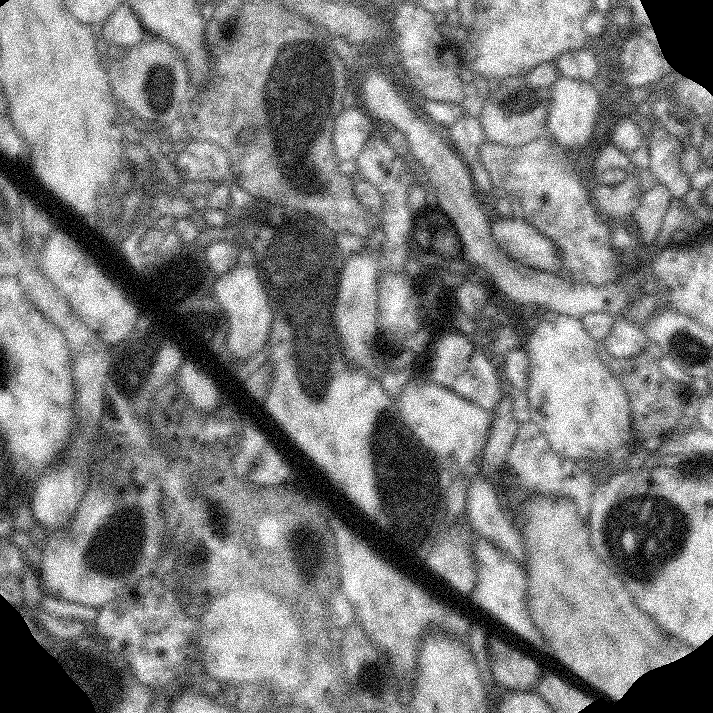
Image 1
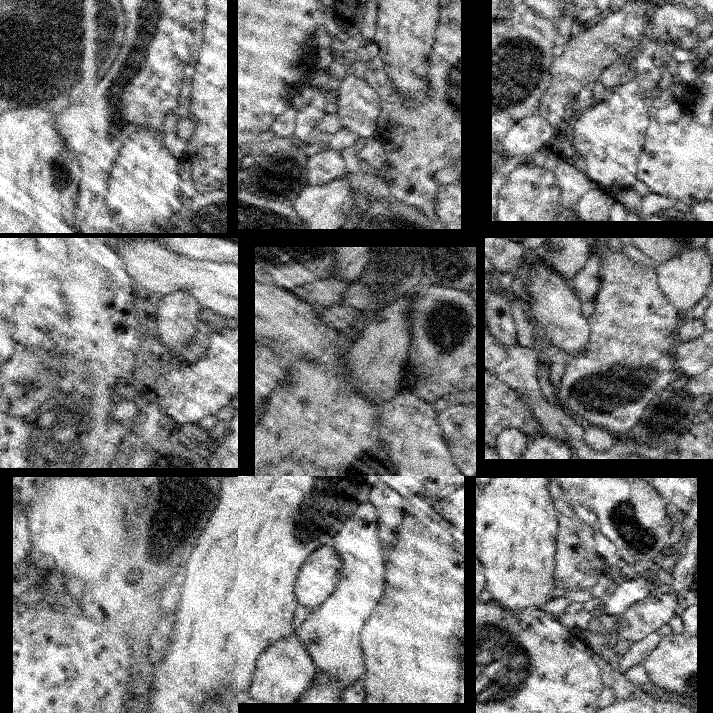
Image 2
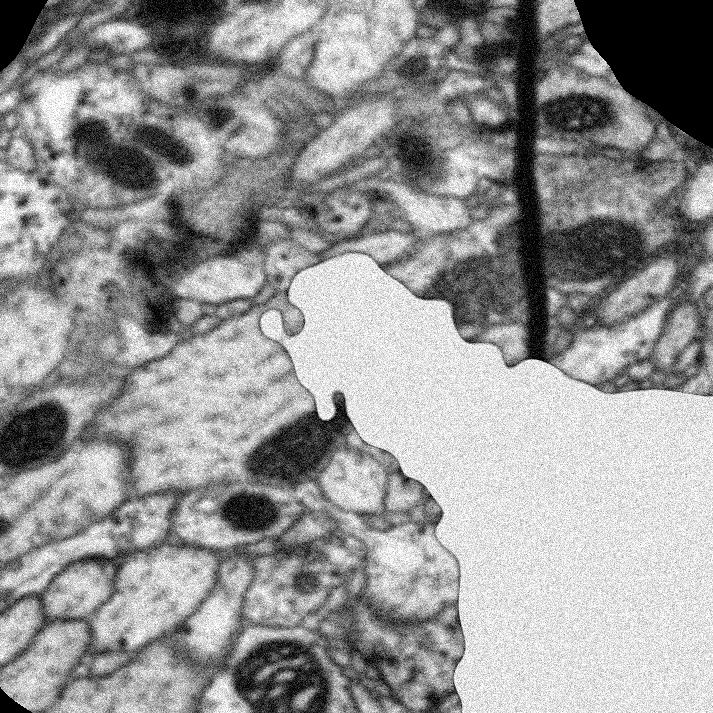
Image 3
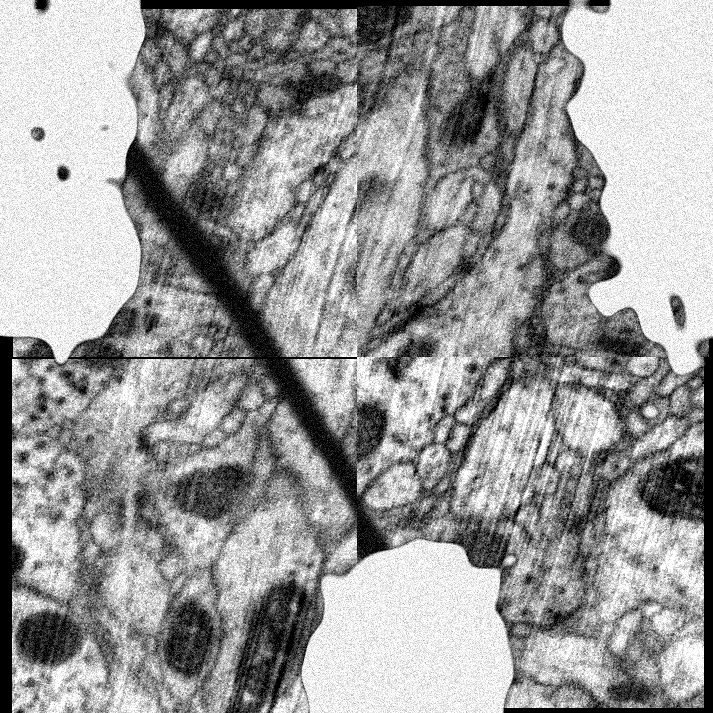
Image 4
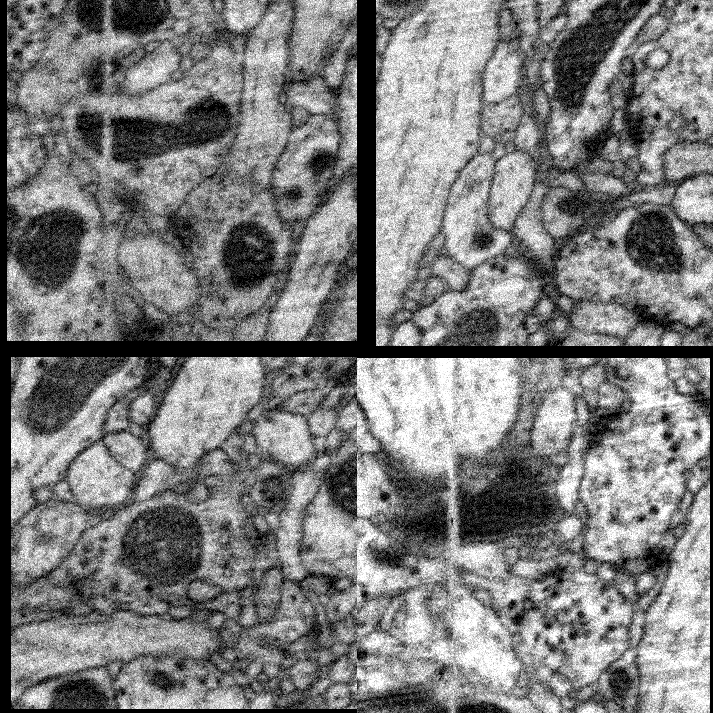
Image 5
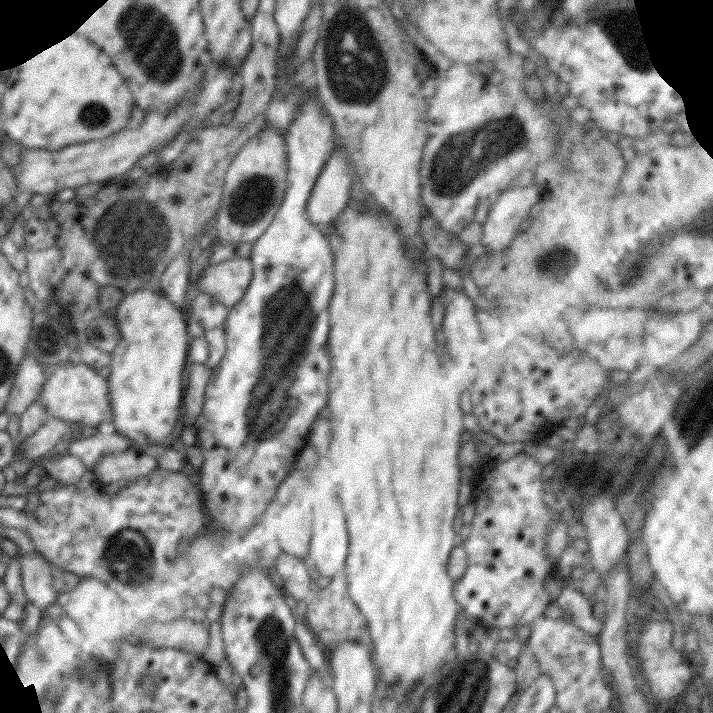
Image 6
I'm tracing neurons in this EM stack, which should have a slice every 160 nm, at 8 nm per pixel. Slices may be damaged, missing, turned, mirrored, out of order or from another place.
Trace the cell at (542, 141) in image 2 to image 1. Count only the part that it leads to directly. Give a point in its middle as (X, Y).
(354, 129)

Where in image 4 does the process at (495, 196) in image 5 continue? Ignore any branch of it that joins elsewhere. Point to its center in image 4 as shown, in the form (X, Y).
(438, 259)

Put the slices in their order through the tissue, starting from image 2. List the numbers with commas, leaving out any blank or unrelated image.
2, 1, 3, 4, 6, 5

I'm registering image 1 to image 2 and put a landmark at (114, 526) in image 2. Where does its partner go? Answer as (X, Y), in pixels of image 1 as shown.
(263, 613)

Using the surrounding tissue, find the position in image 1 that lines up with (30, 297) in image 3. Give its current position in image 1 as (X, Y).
(238, 641)

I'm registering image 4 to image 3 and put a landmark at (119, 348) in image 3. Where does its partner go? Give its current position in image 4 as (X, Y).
(199, 504)

